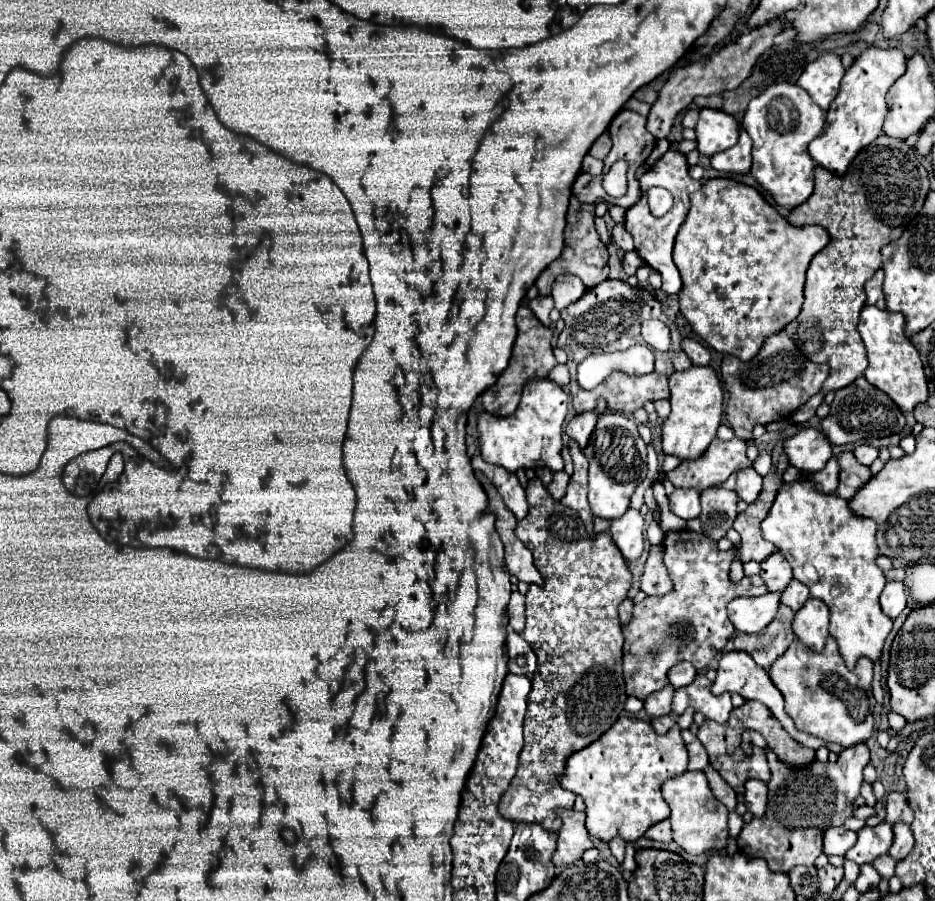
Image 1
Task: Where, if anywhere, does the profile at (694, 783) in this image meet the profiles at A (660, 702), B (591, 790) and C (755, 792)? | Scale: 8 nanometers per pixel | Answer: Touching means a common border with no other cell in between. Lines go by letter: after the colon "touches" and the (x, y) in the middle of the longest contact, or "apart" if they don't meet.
A: apart
B: touches (663, 796)
C: apart

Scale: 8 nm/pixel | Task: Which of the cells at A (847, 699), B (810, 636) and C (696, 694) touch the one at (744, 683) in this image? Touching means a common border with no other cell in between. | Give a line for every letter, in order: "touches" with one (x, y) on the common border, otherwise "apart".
A: touches (793, 720)
B: apart
C: touches (715, 694)

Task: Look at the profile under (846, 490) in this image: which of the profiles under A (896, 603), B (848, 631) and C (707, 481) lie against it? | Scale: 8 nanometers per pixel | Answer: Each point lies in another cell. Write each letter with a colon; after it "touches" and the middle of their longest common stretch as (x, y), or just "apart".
A: apart
B: touches (841, 497)
C: apart

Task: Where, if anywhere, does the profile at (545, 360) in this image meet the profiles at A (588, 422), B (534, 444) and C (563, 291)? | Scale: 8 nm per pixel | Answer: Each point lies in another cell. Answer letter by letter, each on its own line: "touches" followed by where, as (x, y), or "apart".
A: apart
B: touches (519, 400)
C: apart

